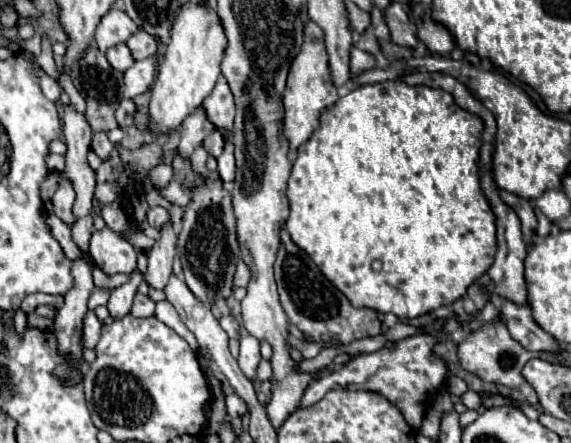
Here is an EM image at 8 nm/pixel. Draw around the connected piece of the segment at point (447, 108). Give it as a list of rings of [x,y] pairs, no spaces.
[[[387,80],[383,84],[365,84],[363,88],[351,90],[347,96],[341,96],[331,108],[323,110],[319,116],[319,128],[311,138],[299,146],[297,160],[291,168],[287,198],[291,204],[291,214],[287,220],[287,232],[293,242],[309,254],[309,258],[319,266],[325,278],[339,288],[353,306],[373,308],[377,312],[393,312],[399,318],[419,318],[439,306],[453,304],[465,296],[467,288],[489,270],[495,250],[495,216],[487,198],[483,196],[479,184],[479,146],[481,146],[483,120],[459,106],[455,106],[449,92],[433,90],[427,86],[407,86],[403,80]]]

